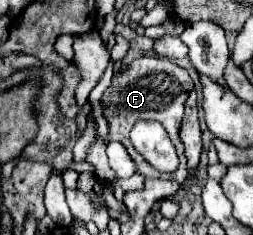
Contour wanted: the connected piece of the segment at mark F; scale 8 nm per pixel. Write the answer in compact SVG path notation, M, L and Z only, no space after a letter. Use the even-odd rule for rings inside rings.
M144 56L144 58L130 62L120 74L112 78L112 86L104 94L106 118L110 122L110 140L118 140L118 142L130 140L130 130L138 120L158 120L170 134L172 144L176 146L178 156L180 156L178 168L166 174L166 178L178 180L182 184L188 176L188 168L186 168L184 142L180 140L180 128L182 128L182 118L184 118L184 106L192 90L194 90L194 84L188 72L180 72L180 70L172 72L170 60Z

